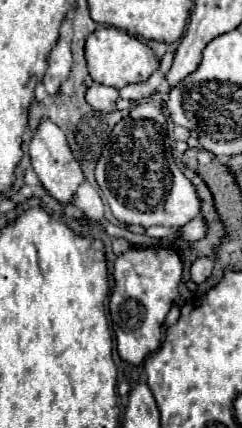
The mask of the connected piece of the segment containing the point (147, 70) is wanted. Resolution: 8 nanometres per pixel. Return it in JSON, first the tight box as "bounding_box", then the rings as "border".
{"bounding_box":[85,28,159,90],"border":[[[99,28],[97,32],[93,32],[85,44],[85,58],[87,58],[91,78],[97,84],[113,86],[117,90],[127,84],[145,82],[153,72],[159,70],[157,54],[145,42],[117,28]]]}

